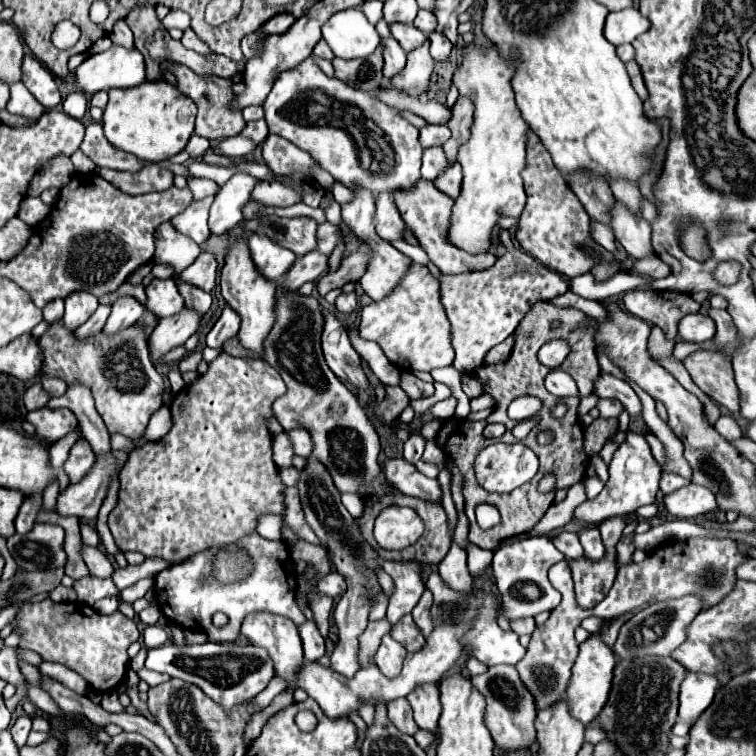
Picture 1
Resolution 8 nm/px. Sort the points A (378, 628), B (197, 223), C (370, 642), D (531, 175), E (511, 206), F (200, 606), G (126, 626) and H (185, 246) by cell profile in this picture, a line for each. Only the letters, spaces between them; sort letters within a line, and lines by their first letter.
A C
B
D
E
F
G
H

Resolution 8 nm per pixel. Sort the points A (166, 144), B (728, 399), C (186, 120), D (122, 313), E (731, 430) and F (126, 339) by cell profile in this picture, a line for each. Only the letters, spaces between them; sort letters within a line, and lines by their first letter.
A C
B
D
E
F

